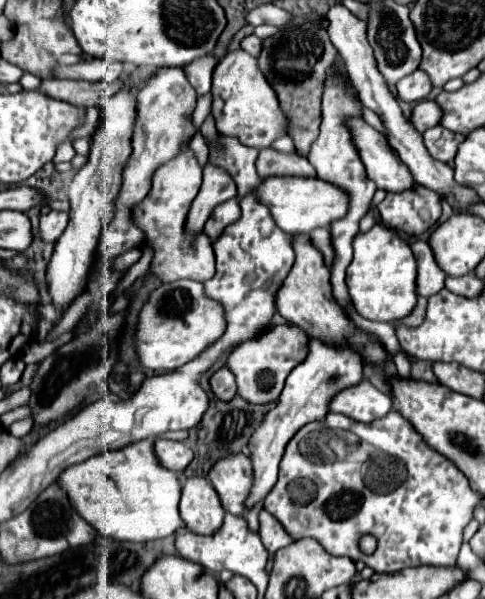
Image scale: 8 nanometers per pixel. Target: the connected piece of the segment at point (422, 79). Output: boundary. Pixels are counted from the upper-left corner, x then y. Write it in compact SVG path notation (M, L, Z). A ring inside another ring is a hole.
M416 70L414 74L402 78L396 84L396 90L398 90L398 96L404 102L418 102L418 100L424 100L430 94L432 82L430 82L430 78L424 70Z

